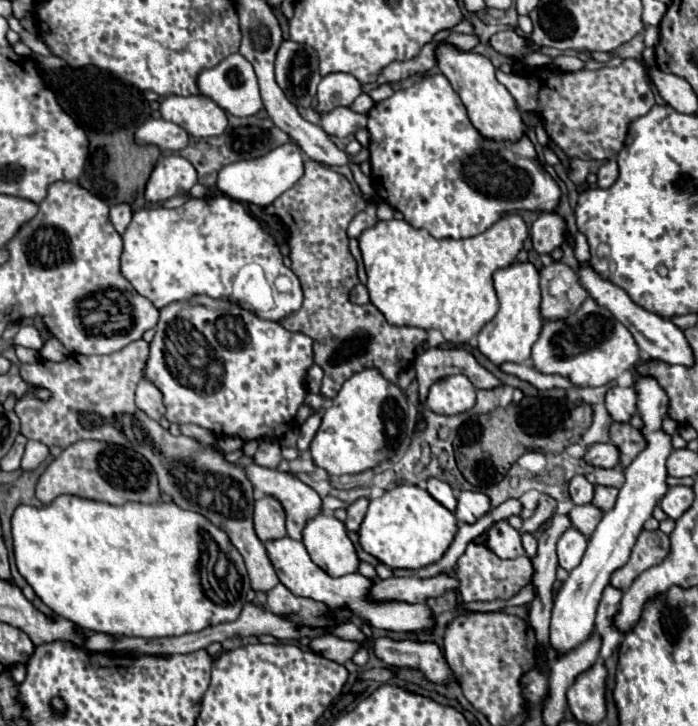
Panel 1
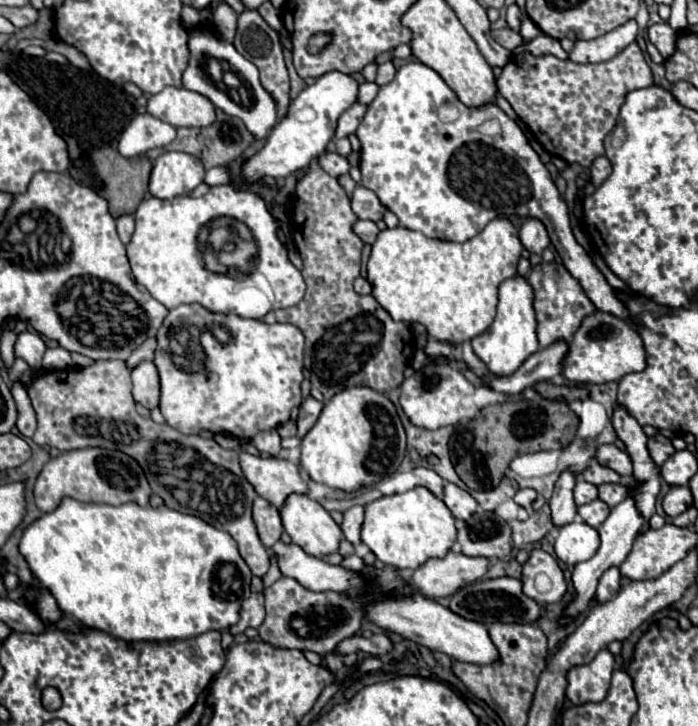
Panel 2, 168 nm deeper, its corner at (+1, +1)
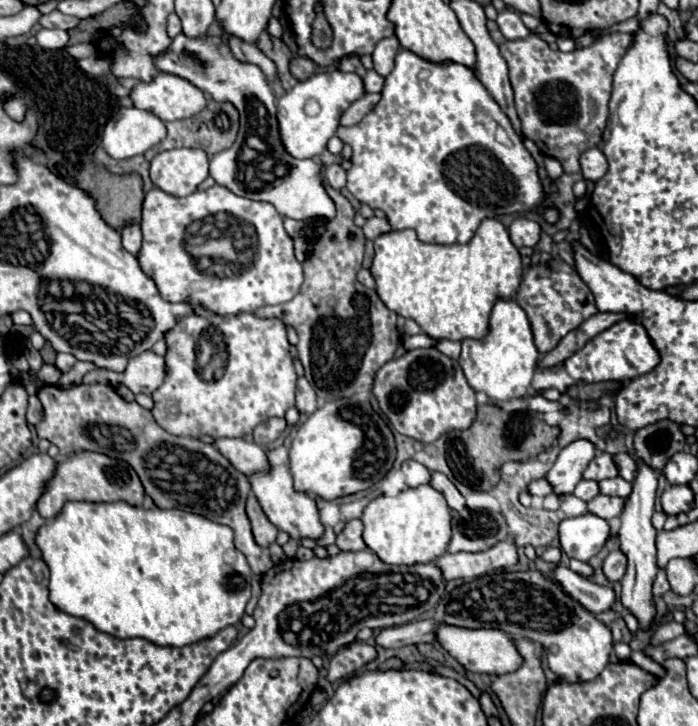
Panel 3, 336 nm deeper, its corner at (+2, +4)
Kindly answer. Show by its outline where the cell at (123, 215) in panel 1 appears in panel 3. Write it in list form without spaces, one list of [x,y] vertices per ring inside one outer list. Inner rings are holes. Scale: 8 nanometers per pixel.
[[[132,224],[132,226],[126,226],[122,232],[122,244],[128,252],[132,254],[140,254],[140,246],[142,246],[142,232],[140,232],[140,226]]]

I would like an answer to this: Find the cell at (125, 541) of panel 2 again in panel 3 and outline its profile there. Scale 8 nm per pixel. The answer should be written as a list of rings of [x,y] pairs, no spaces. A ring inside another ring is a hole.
[[[66,502],[62,512],[54,518],[48,520],[36,536],[36,544],[42,550],[42,558],[50,568],[50,600],[56,604],[62,612],[68,612],[72,616],[80,616],[82,620],[88,620],[94,624],[100,632],[106,632],[116,638],[144,638],[156,646],[188,646],[194,642],[200,642],[204,638],[212,638],[216,632],[224,630],[226,626],[238,624],[246,602],[250,600],[250,580],[252,580],[252,570],[248,568],[248,562],[244,560],[242,552],[236,552],[234,546],[234,532],[232,528],[224,524],[216,524],[200,514],[184,512],[184,510],[144,510],[130,506],[126,502],[112,502],[112,504],[94,504],[94,502]]]

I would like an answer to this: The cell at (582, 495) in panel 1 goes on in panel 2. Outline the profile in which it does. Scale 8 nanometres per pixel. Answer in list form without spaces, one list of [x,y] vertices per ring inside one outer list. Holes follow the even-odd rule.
[[[577,479],[573,495],[575,495],[577,505],[585,505],[585,503],[597,499],[597,487],[593,483],[587,483],[585,479]]]

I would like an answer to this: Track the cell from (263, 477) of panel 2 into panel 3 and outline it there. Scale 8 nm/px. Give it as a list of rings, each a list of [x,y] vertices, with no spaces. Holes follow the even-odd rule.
[[[214,438],[218,452],[242,474],[250,476],[252,472],[268,470],[268,460],[264,448],[258,444],[246,442],[244,438]]]

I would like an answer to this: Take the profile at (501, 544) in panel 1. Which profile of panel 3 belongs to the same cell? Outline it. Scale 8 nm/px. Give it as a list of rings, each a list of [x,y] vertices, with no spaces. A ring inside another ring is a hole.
[[[464,510],[452,512],[452,540],[448,552],[482,552],[508,536],[500,512]]]

